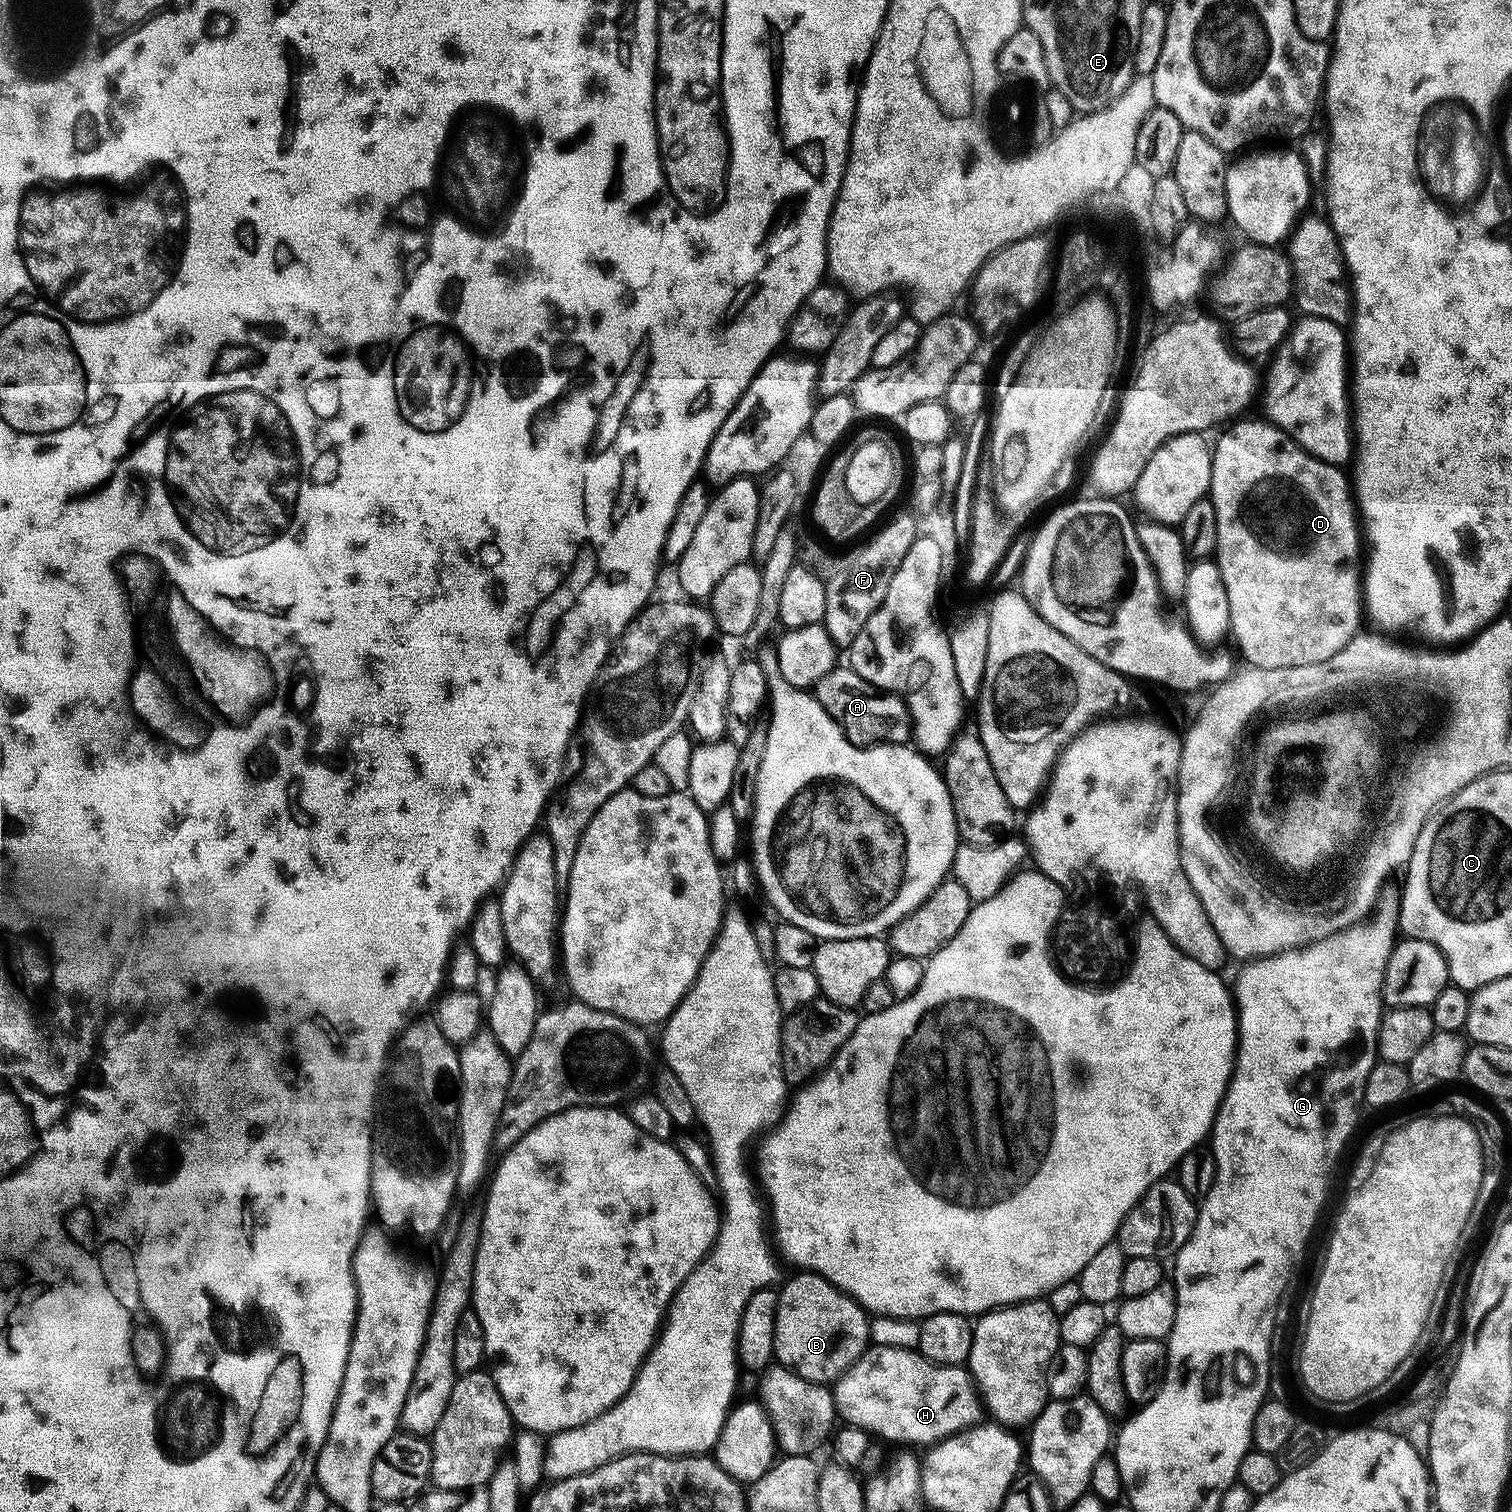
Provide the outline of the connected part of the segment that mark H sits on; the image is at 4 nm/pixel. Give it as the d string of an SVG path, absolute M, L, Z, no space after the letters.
M876 1343L868 1347L854 1366L831 1385L837 1417L845 1425L900 1444L896 1446L939 1444L981 1423L980 1391L967 1367L935 1364L918 1350L909 1348Z

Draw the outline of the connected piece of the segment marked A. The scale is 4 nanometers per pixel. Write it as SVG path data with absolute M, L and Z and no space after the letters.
M850 666L832 668L814 685L814 695L822 710L826 710L830 718L834 718L851 744L907 745L913 739L912 719L904 705L904 699L894 692L887 692L866 682L866 678L859 676Z

